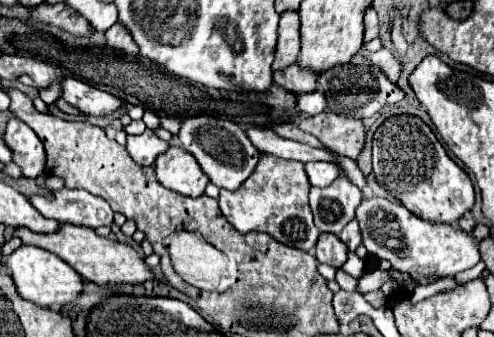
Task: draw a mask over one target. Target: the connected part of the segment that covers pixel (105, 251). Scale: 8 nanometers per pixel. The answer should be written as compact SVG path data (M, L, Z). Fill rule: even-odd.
M63 224L55 234L35 234L31 230L17 230L17 236L23 244L41 246L59 258L63 258L71 268L75 268L85 280L95 282L99 286L107 284L143 284L147 280L155 280L155 274L145 264L143 256L139 256L129 244L113 242L109 238L101 238L95 230L87 230L85 226L67 226Z

